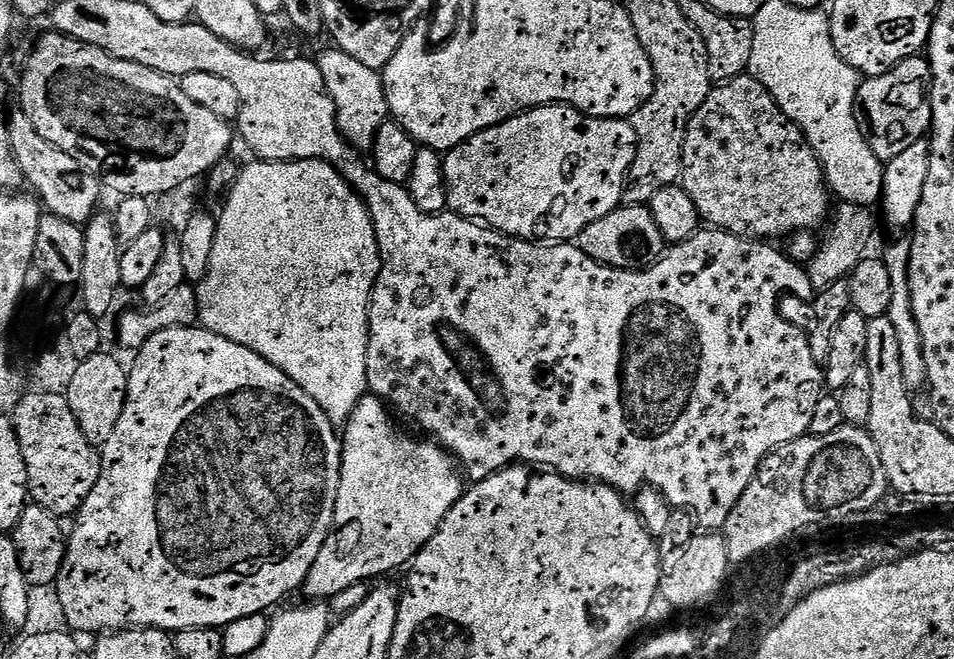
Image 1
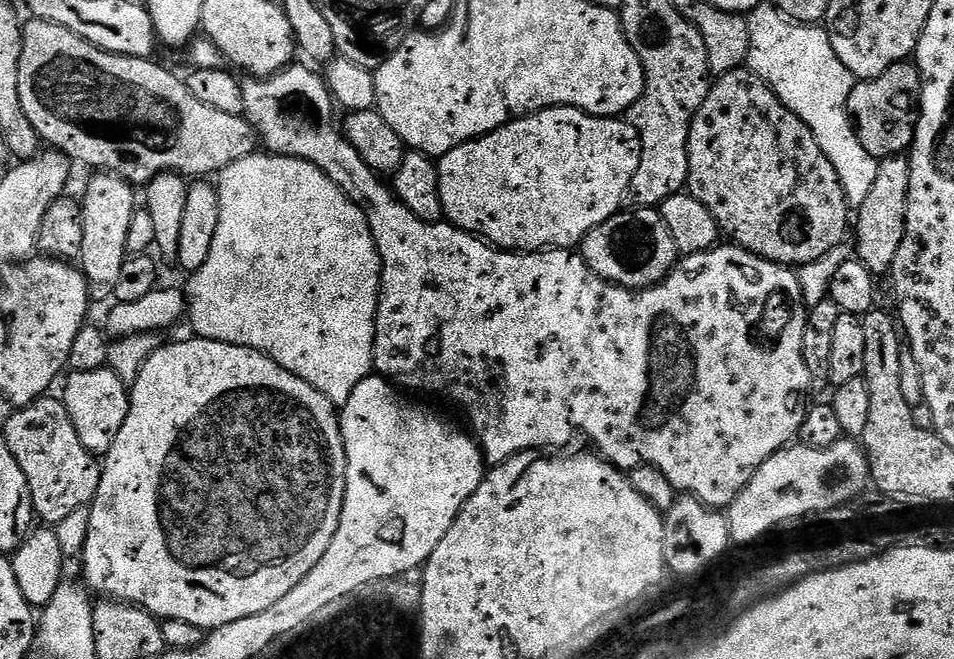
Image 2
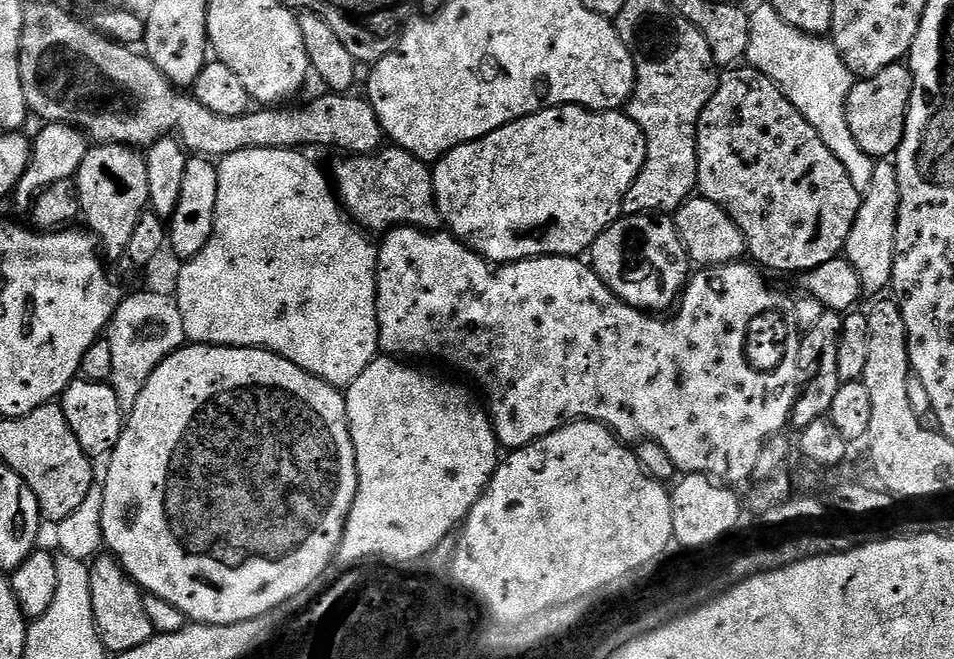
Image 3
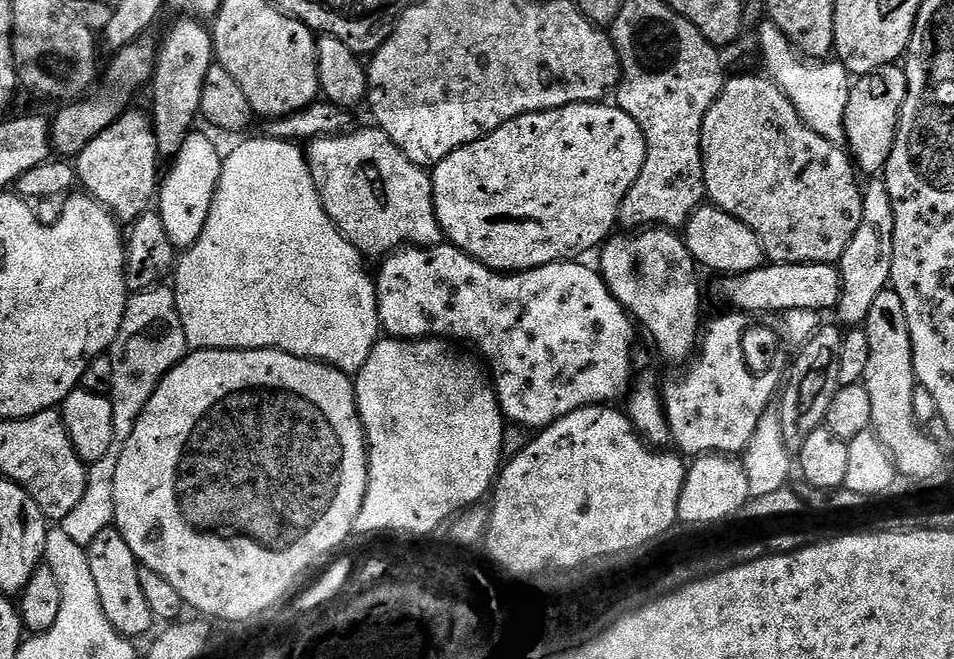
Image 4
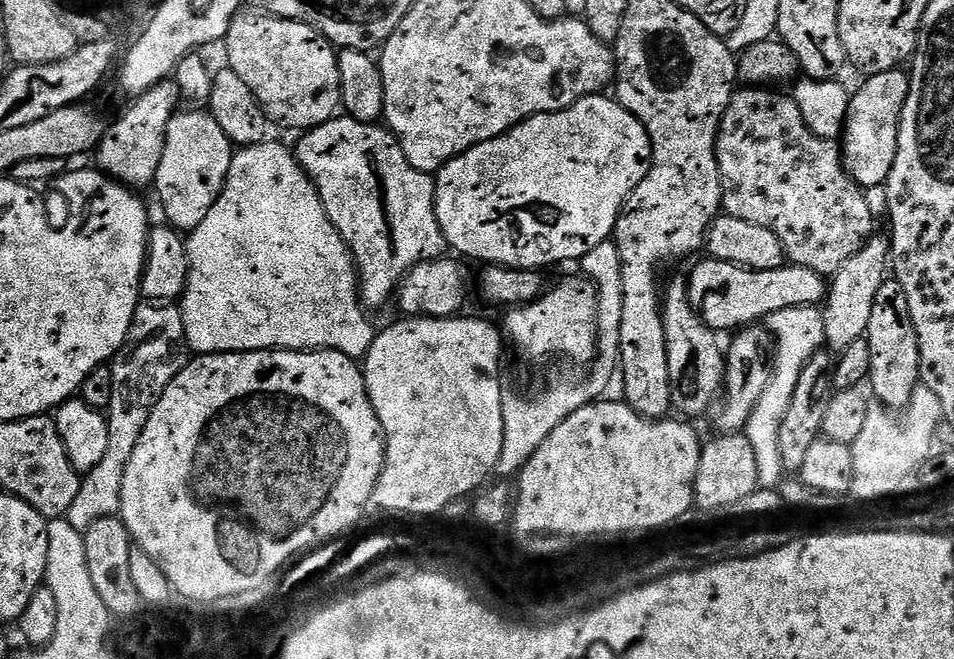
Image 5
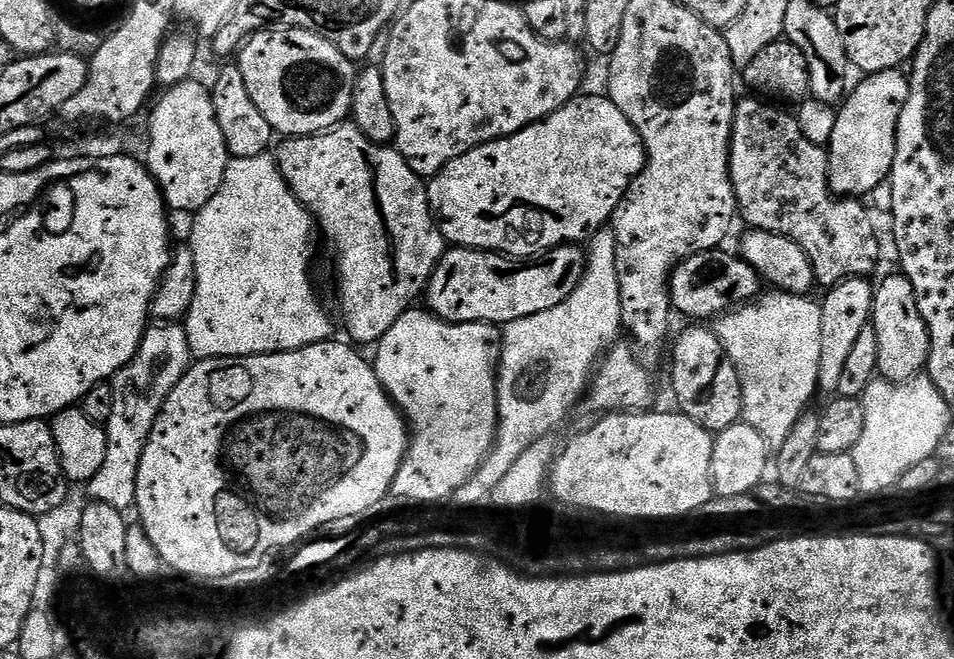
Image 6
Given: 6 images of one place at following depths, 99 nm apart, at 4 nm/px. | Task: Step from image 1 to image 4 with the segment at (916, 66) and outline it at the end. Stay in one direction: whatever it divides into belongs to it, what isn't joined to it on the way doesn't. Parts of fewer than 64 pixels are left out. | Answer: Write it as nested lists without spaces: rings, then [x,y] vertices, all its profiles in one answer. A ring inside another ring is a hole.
[[[899,63],[882,66],[870,74],[859,77],[859,79],[853,83],[852,89],[850,90],[850,102],[846,102],[846,122],[844,125],[846,126],[847,147],[850,149],[850,155],[855,167],[859,169],[861,173],[883,173],[884,168],[888,164],[890,154],[892,153],[894,142],[896,141],[896,131],[900,129],[900,111],[906,102],[907,93],[908,73]]]

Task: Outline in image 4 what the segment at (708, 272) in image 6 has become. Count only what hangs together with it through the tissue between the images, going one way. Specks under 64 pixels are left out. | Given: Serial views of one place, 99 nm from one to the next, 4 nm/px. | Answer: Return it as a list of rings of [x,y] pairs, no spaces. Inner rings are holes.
[[[765,263],[753,272],[741,276],[724,276],[716,284],[716,292],[728,303],[729,309],[749,314],[790,310],[810,310],[821,314],[827,308],[835,309],[840,303],[843,278],[836,264],[774,264]]]

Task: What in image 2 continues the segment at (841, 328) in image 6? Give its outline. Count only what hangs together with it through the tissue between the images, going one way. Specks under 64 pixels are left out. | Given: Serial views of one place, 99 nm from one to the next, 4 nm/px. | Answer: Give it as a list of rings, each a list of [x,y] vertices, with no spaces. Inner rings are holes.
[[[885,156],[879,161],[878,176],[870,194],[860,204],[854,216],[854,236],[856,232],[855,255],[874,274],[891,273],[894,254],[902,246],[902,234],[906,230],[906,210],[910,194],[910,166],[908,156]]]

